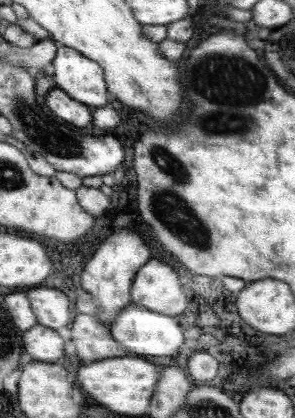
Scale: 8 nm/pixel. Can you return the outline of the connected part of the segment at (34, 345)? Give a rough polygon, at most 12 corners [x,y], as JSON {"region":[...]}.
{"region":[[37,324],[23,335],[26,353],[56,363],[64,354],[57,330]]}

